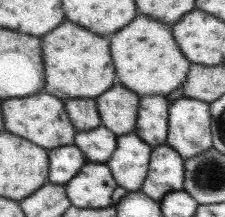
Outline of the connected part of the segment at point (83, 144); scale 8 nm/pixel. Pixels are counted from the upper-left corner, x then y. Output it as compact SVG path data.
M102 125L92 130L75 131L72 142L88 163L105 164L116 149L116 136Z

